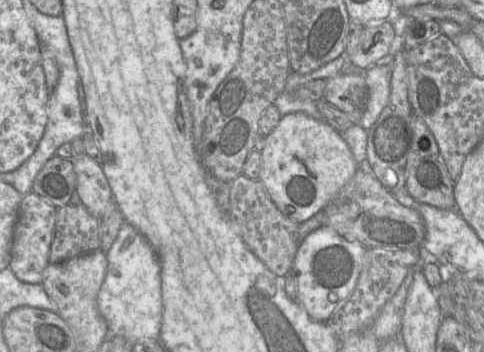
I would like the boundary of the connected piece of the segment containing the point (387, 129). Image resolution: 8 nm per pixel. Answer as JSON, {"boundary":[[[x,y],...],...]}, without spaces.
{"boundary":[[[402,48],[393,57],[390,99],[377,121],[368,130],[367,139],[367,160],[372,174],[392,195],[403,187],[406,188],[406,163],[413,141],[413,109],[408,98],[406,53],[407,50]]]}

